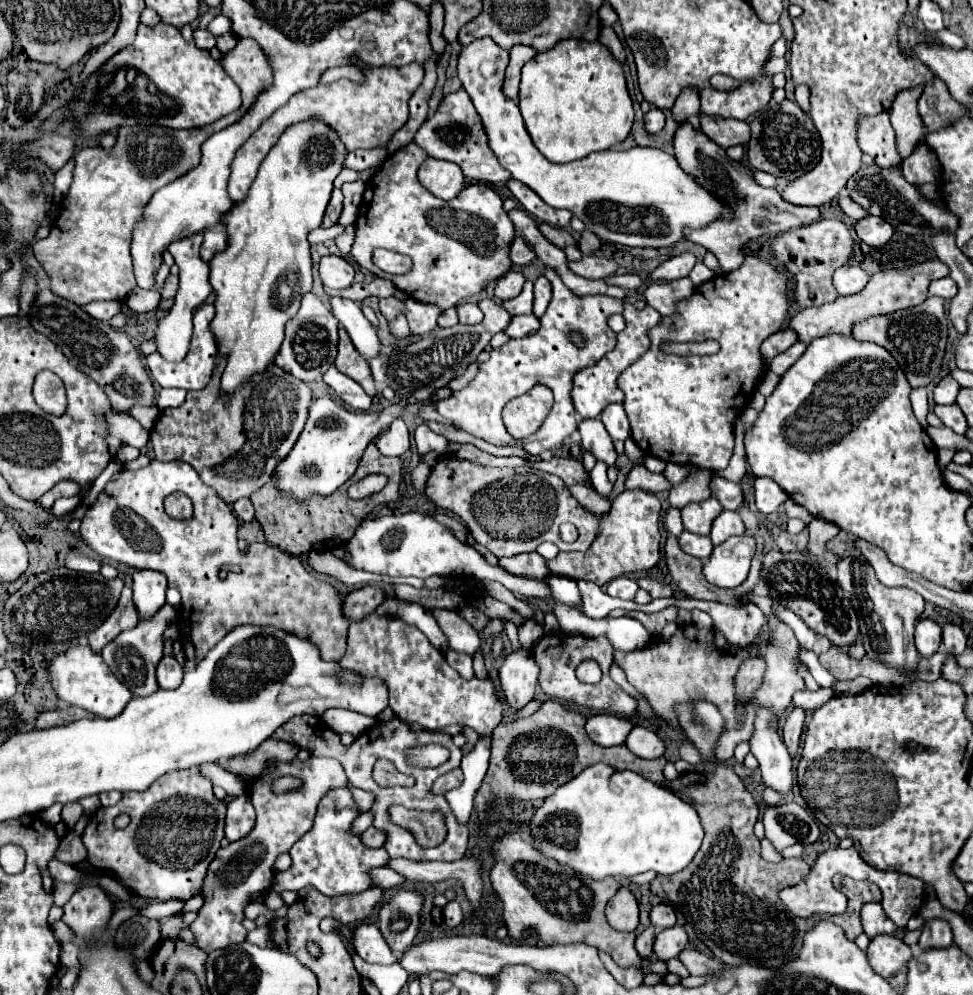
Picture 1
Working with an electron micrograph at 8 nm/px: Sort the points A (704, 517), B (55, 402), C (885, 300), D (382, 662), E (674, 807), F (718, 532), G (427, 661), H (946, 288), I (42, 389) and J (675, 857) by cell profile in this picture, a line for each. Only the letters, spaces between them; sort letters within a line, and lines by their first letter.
A
B I
C
D G
E J
F
H

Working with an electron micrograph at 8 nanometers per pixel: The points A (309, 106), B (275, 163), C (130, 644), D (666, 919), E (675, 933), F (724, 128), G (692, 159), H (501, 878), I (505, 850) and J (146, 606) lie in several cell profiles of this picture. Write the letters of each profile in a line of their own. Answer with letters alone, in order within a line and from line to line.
A
B
C
D
E
F
G
H I
J

